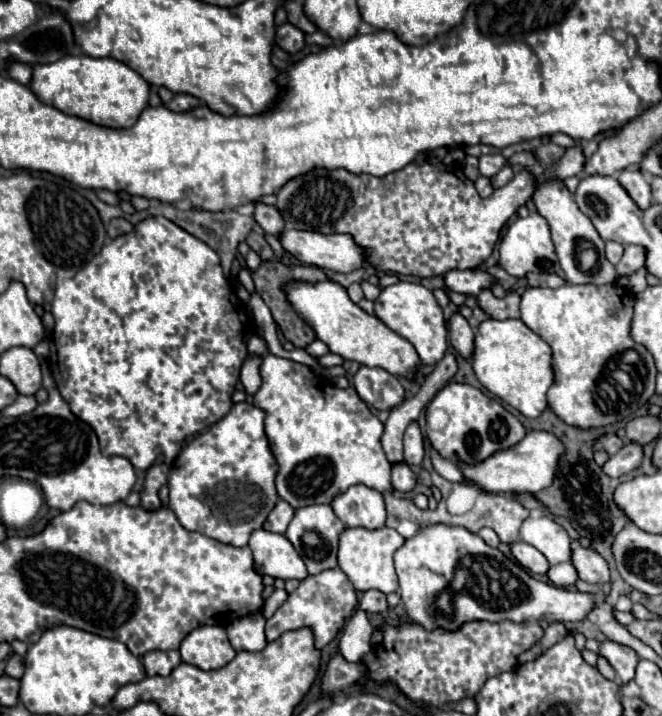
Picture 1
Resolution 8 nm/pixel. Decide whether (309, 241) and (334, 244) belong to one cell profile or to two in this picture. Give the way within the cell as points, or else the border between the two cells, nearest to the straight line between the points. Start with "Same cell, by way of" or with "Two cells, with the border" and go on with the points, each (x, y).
Same cell, by way of (322, 245)

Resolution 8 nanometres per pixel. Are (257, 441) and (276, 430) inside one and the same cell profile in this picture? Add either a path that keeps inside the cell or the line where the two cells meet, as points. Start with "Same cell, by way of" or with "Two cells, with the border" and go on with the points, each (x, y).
Two cells, with the border (250, 400), (257, 408), (261, 408), (261, 410), (266, 412), (264, 429), (279, 467), (276, 477), (276, 489), (280, 499)

